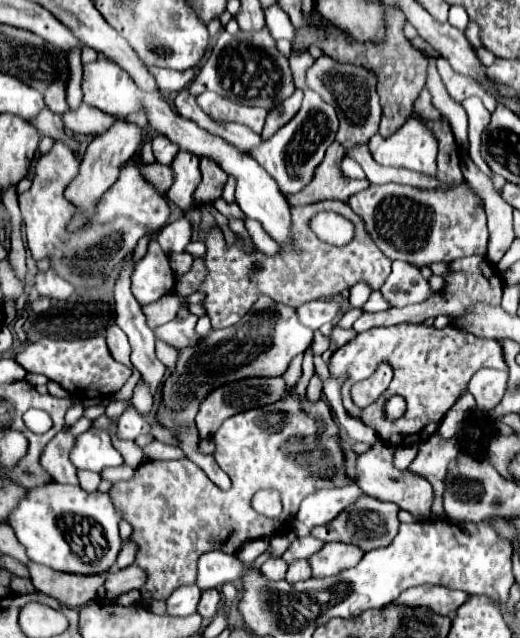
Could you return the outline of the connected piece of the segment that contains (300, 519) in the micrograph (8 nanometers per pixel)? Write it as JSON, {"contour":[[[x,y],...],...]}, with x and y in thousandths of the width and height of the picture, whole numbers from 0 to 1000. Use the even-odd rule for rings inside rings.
{"contour":[[[677,759],[665,765],[635,765],[635,768],[615,768],[596,777],[588,777],[577,790],[577,799],[565,812],[562,831],[569,840],[592,840],[600,828],[615,821],[635,821],[650,803],[665,799],[681,784],[696,777],[696,768]]]}

